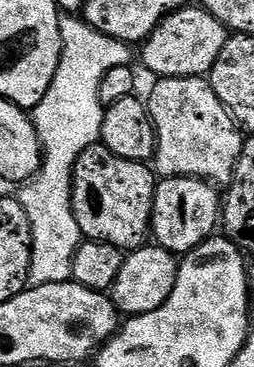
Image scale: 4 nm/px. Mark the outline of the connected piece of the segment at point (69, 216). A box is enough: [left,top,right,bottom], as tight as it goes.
[18,17,132,286]

